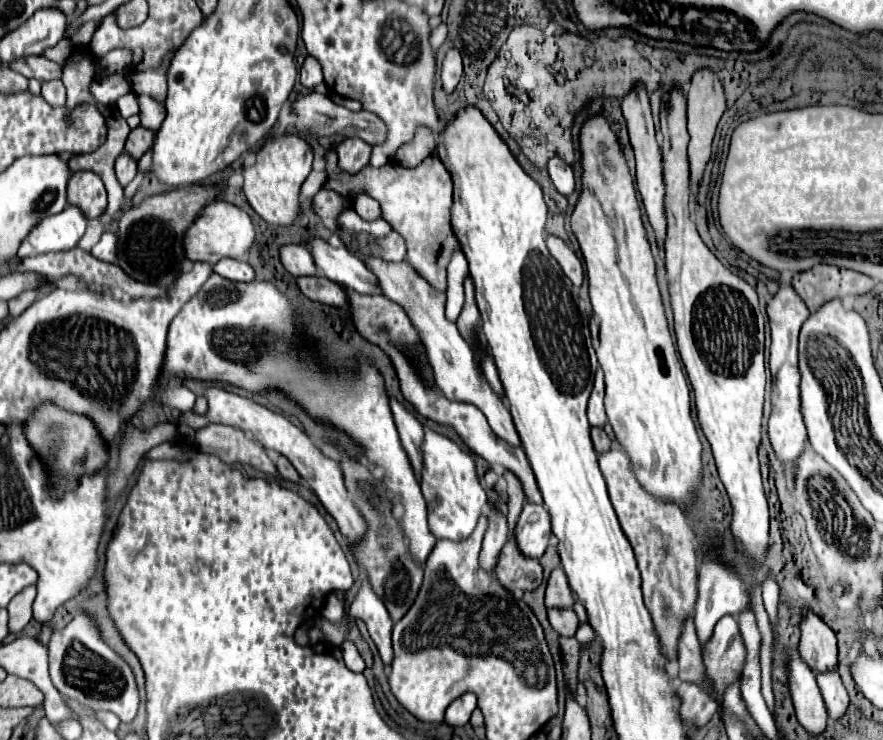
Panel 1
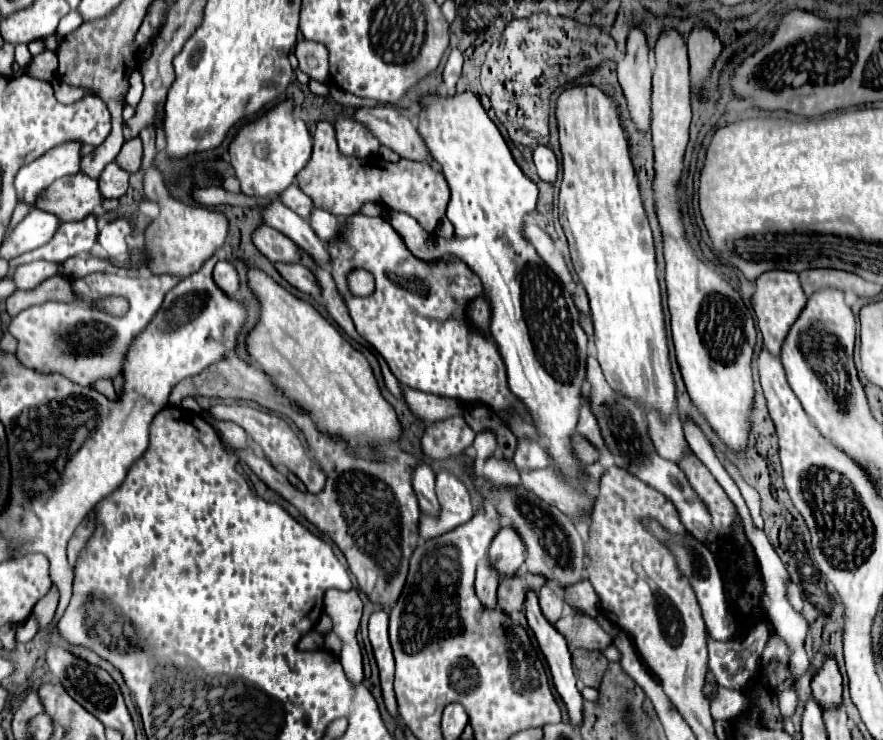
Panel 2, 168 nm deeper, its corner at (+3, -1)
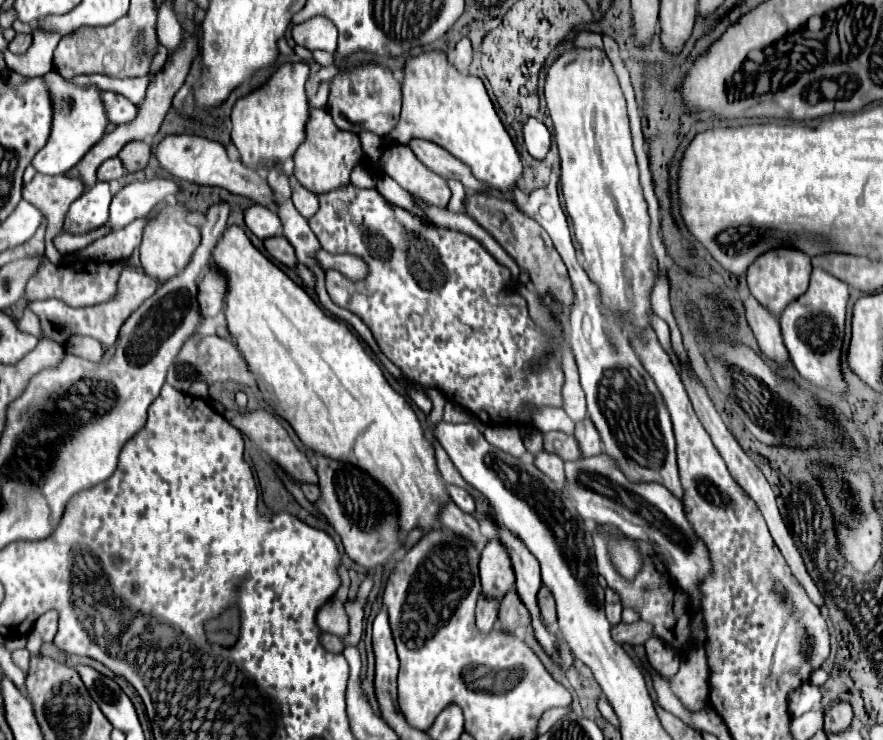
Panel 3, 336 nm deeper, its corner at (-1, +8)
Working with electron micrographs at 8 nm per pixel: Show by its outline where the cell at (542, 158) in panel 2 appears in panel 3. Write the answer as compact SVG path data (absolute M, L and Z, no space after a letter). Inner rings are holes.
M532 118L524 124L524 142L526 142L526 150L536 160L544 160L546 154L550 152L550 132L536 118Z

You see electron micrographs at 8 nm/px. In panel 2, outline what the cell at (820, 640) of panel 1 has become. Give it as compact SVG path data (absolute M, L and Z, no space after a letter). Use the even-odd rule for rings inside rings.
M826 659L822 669L812 679L812 695L822 709L842 705L842 675L834 659Z

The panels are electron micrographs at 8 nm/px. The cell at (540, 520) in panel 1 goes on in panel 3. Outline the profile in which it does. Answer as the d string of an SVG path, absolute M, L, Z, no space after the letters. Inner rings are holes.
M492 538L480 558L480 580L482 580L482 594L496 596L498 600L514 588L514 568L508 556L508 550L498 538Z

